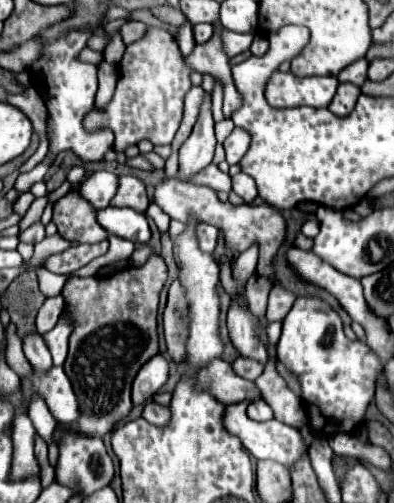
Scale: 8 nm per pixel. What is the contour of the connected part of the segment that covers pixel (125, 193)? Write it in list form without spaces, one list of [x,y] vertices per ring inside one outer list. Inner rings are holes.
[[[131,175],[119,177],[119,191],[117,191],[115,199],[111,201],[111,205],[131,207],[131,209],[143,213],[149,205],[149,197],[147,197],[143,181],[137,177],[131,177]]]

